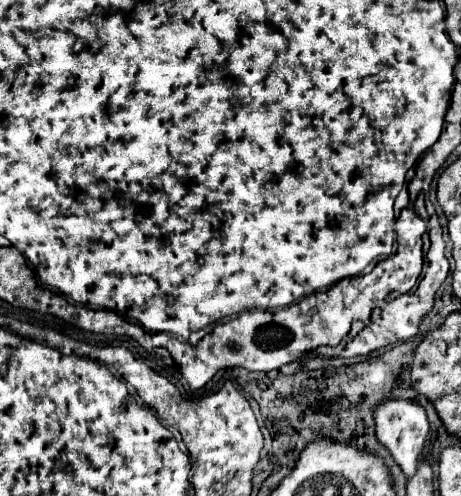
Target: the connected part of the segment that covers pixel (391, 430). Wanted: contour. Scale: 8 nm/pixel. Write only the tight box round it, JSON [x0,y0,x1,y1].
[374,400,428,478]

